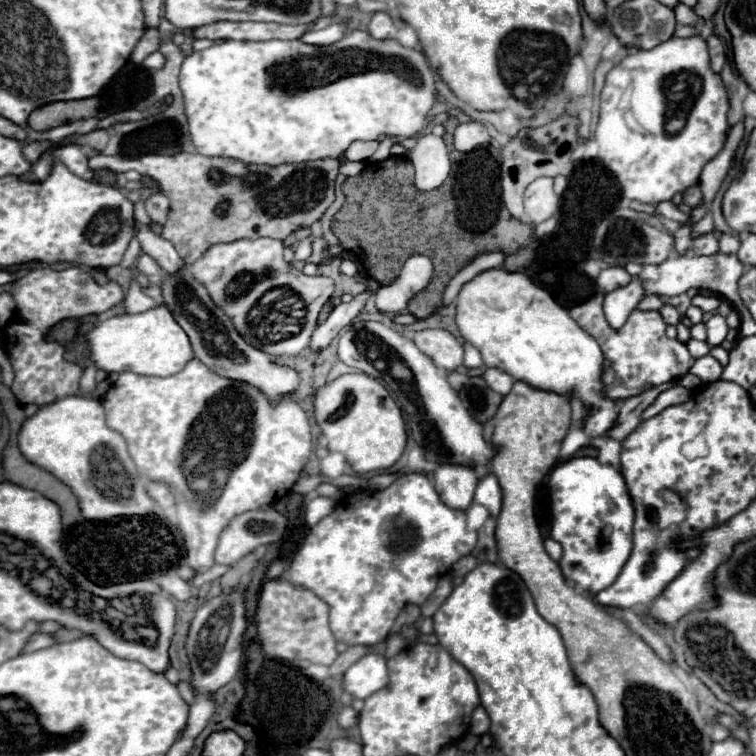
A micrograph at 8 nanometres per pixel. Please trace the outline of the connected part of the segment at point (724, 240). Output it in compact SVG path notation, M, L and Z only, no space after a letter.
M721 234L719 250L725 252L725 254L735 254L739 250L739 238L733 236L733 234Z

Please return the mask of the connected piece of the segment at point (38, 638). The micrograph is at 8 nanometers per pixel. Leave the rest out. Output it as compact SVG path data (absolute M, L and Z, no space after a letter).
M35 634L35 636L29 638L29 642L27 642L27 646L25 646L23 652L35 652L35 650L47 648L47 646L51 646L51 644L57 644L51 634Z

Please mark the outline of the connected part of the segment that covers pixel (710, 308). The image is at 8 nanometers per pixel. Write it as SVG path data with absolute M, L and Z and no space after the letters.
M697 294L691 302L695 306L699 306L703 312L715 312L723 304L723 300L719 296L701 296L701 294Z

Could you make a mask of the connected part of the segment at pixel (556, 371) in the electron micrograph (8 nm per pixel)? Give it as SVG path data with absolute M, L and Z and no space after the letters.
M493 268L477 274L471 282L467 282L457 296L455 306L461 336L481 352L487 368L499 368L511 374L515 380L521 380L537 390L581 398L587 410L583 432L591 438L607 436L607 432L615 426L619 412L617 402L607 398L603 392L603 352L597 340L581 330L568 309L561 306L545 288L531 282L525 274Z

